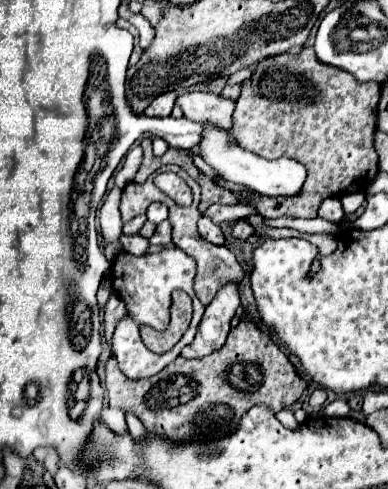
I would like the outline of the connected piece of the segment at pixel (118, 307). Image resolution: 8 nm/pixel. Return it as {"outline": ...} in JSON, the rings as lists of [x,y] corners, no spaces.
{"outline":[[[113,294],[113,296],[109,298],[109,302],[105,304],[103,312],[105,312],[105,314],[103,314],[103,326],[105,326],[103,338],[105,338],[107,346],[111,348],[111,336],[113,336],[113,330],[115,330],[115,326],[117,326],[117,322],[119,322],[121,318],[127,316],[127,308],[125,308],[123,300],[121,300],[117,294]]]}

